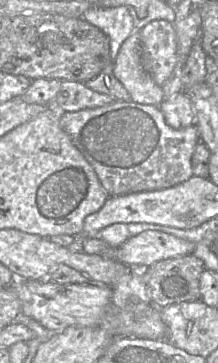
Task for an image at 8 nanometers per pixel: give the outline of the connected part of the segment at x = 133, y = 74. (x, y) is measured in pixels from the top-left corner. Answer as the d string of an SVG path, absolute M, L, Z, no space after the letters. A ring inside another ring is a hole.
M134 29L124 40L113 63L113 74L129 92L132 101L141 104L157 105L164 99L162 86L144 70L140 58L140 29Z

